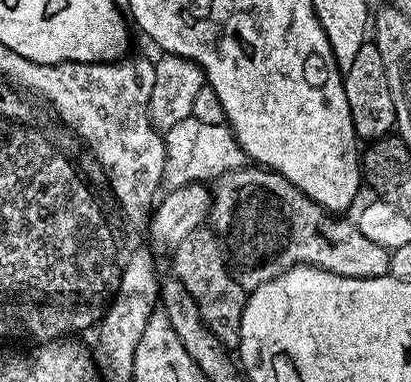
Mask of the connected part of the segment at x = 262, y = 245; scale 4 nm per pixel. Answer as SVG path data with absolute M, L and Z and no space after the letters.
M244 166L232 172L222 172L215 177L211 188L209 227L219 237L229 261L232 276L248 290L277 278L285 270L298 264L311 264L335 274L351 278L377 278L388 275L391 252L361 234L354 219L343 220L342 215L329 212L311 200L293 182L281 174L262 166Z

